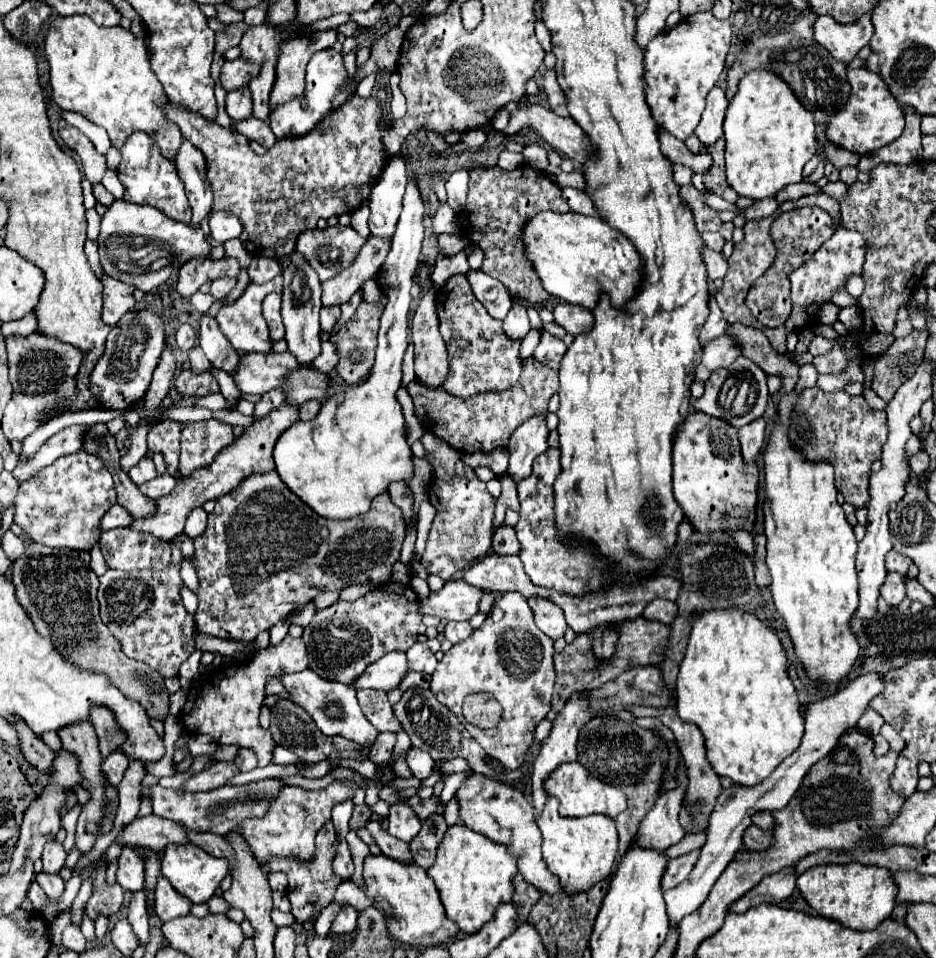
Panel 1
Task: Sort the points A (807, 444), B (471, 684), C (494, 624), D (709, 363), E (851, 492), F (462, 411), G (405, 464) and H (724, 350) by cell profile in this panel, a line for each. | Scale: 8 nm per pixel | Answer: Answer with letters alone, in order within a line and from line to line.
A E
B C
D H
F
G

